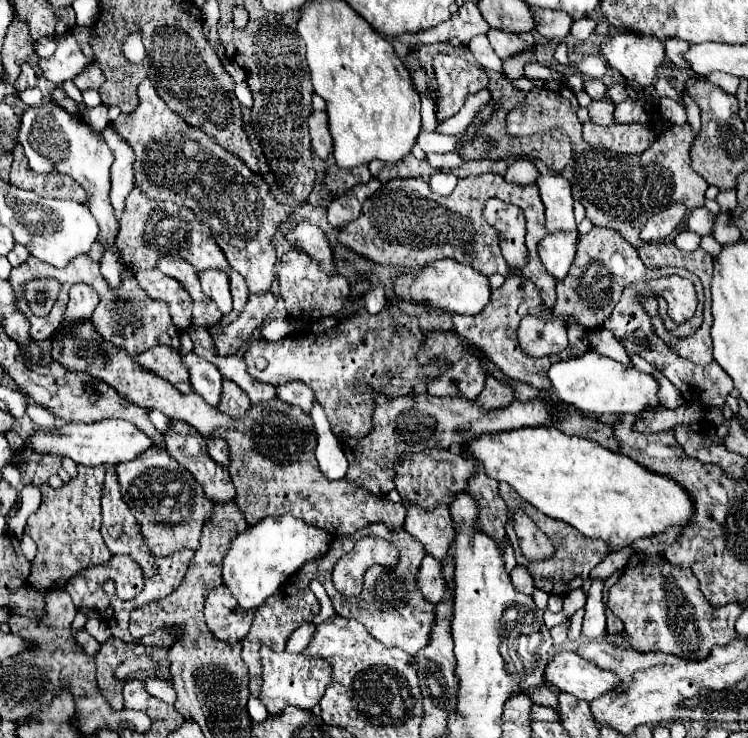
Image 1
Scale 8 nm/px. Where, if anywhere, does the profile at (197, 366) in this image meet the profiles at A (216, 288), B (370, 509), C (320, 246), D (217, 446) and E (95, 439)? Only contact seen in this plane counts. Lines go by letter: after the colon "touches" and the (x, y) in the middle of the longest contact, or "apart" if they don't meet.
A: apart
B: touches (205, 400)
C: apart
D: apart
E: apart

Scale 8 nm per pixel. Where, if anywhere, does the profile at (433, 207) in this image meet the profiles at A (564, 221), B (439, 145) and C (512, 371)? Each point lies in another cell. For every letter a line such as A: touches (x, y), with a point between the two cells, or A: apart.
A: touches (544, 207)
B: apart
C: touches (537, 288)

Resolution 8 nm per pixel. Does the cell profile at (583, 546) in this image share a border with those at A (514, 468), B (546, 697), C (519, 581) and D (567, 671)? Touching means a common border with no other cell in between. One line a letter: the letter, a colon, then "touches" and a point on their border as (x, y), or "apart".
A: touches (545, 513)
B: apart
C: touches (529, 571)
D: apart

